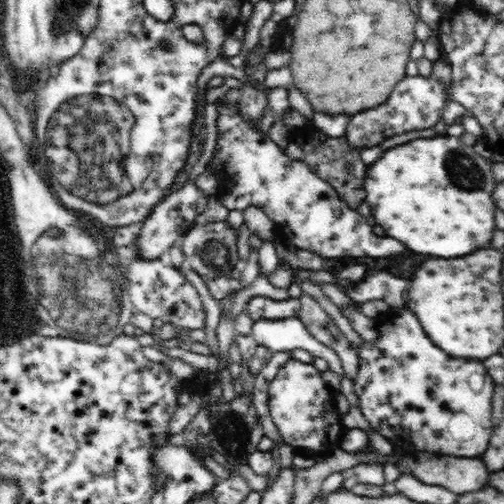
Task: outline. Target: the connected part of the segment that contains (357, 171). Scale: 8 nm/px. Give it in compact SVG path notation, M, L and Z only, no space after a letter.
M312 123L304 124L304 126L289 131L289 143L285 148L287 155L294 160L303 160L310 165L311 169L320 179L328 181L331 187L337 192L337 195L346 204L352 208L358 208L364 202L364 190L362 190L362 182L364 182L364 174L368 174L368 166L360 159L360 150L352 148L350 141L345 137L326 136L321 130L318 130Z

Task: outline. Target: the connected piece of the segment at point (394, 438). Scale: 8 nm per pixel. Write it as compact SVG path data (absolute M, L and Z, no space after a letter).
M400 306L400 310L396 310L396 308L392 307L392 310L388 310L386 314L382 314L378 320L380 320L380 326L378 326L380 340L378 340L376 344L372 344L372 346L364 346L364 350L360 352L360 356L358 356L360 370L356 378L355 388L356 392L358 392L358 396L360 396L360 400L362 400L362 414L366 416L366 420L370 423L370 427L388 439L398 452L411 454L416 451L426 451L450 456L481 457L482 454L486 452L486 449L488 449L488 440L490 440L493 434L492 394L494 394L495 390L494 382L492 382L492 378L488 376L488 372L486 372L486 368L482 366L482 362L466 360L466 358L464 358L464 360L458 360L458 358L448 356L448 353L444 352L442 348L438 348L430 338L428 338L420 321L410 308Z

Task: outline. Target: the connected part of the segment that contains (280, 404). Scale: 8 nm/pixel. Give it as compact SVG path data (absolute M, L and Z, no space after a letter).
M290 359L278 369L276 377L268 384L268 407L270 416L277 426L283 443L296 451L312 450L327 453L340 443L340 433L344 431L341 414L337 410L337 394L327 387L322 374L312 363Z

